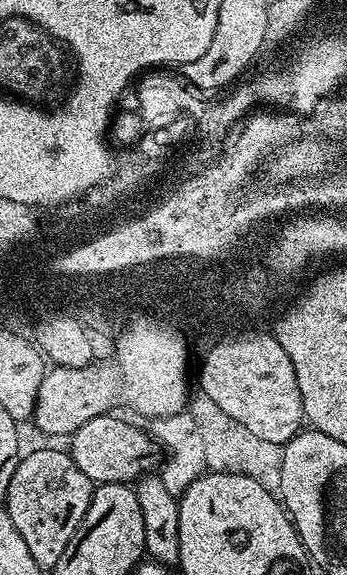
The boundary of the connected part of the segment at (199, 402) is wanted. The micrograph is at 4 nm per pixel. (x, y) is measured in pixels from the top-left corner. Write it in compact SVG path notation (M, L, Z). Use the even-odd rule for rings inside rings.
M204 395L191 400L188 411L196 419L197 432L202 435L202 445L206 445L206 457L210 457L210 465L218 465L218 473L239 473L256 479L265 489L277 490L280 483L280 467L282 466L282 446L268 443L268 439L260 439L240 427L236 419L228 419L212 399Z

